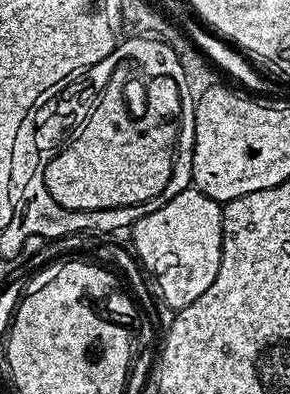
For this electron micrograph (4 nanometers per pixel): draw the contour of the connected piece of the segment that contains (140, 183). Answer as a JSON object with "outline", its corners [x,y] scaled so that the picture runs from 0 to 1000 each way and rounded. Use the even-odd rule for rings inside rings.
{"outline":[[[407,165],[383,188],[328,272],[297,299],[297,315],[276,330],[283,353],[255,363],[228,393],[179,396],[155,406],[166,431],[148,439],[166,470],[169,497],[217,530],[248,533],[262,546],[341,543],[366,546],[386,536],[438,536],[483,530],[493,546],[552,530],[545,510],[586,485],[593,472],[621,464],[634,444],[634,421],[614,409],[610,376],[621,335],[638,315],[638,274],[631,236],[607,206],[590,195],[538,193],[514,203],[503,221],[503,251],[517,274],[479,302],[459,302],[434,274],[434,180],[431,168]]]}

